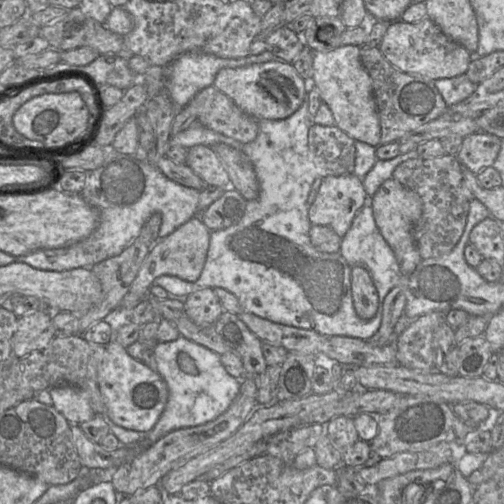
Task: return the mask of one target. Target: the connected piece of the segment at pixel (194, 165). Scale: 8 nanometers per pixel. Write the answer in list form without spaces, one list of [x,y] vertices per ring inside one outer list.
[[[195,145],[188,148],[186,165],[207,185],[230,187],[229,176],[216,153],[209,146]]]

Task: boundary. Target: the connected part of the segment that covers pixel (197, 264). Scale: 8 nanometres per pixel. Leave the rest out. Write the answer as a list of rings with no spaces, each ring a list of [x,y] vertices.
[[[196,215],[168,236],[158,240],[143,260],[128,293],[119,307],[112,310],[103,319],[111,326],[114,332],[130,322],[132,310],[143,299],[148,297],[149,289],[156,278],[162,275],[171,275],[188,282],[194,282],[200,277],[208,252],[210,232],[202,222],[200,215]]]

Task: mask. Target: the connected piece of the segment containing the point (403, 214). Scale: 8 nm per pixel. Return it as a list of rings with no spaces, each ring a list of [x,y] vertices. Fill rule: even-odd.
[[[390,178],[378,188],[372,197],[371,204],[375,223],[382,237],[394,252],[402,274],[410,275],[422,260],[413,237],[413,228],[422,214],[420,197],[414,191]]]

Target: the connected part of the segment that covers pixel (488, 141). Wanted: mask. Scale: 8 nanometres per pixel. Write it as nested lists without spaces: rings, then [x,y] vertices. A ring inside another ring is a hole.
[[[476,132],[463,137],[462,145],[456,154],[462,166],[478,174],[495,162],[501,149],[501,138],[494,134]]]

